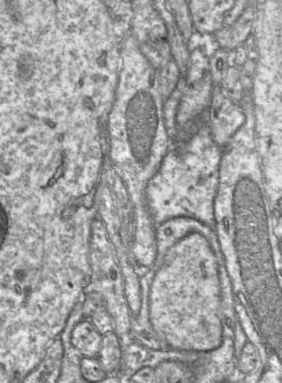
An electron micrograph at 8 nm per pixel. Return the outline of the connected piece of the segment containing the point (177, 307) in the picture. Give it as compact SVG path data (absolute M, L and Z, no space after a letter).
M190 233L168 250L151 283L149 318L158 336L174 350L211 351L221 345L218 265L201 234Z

